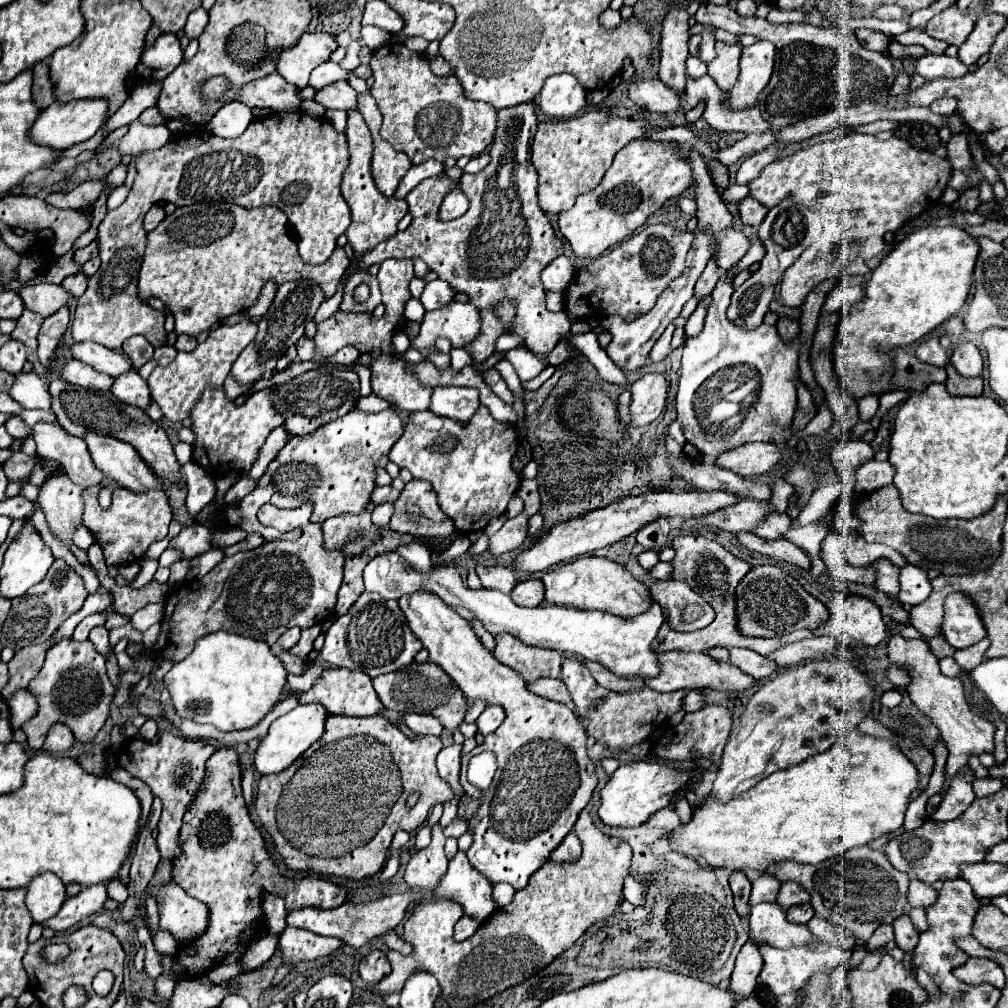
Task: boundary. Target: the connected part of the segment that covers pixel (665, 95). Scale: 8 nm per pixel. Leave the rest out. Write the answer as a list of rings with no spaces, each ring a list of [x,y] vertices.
[[[658,78],[634,80],[628,84],[628,98],[650,112],[674,114],[682,108],[682,96],[662,84]]]

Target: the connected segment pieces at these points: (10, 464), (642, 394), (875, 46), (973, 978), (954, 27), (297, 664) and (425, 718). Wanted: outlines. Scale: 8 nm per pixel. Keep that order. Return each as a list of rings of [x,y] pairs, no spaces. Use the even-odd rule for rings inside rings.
[[[14,452],[6,462],[4,462],[4,472],[8,480],[22,480],[24,476],[30,476],[32,468],[38,464],[38,456],[30,458],[24,452]]]
[[[646,374],[630,388],[630,426],[646,426],[654,422],[666,404],[666,378],[662,374]]]
[[[860,28],[860,30],[856,30],[854,34],[856,34],[858,42],[860,42],[864,48],[868,48],[868,50],[882,52],[882,50],[888,48],[888,40],[890,40],[890,38],[884,36],[882,32],[874,32],[874,30],[868,30],[868,28]]]
[[[968,958],[966,964],[954,968],[952,974],[970,986],[992,984],[1002,990],[1006,984],[1006,976],[1004,976],[1002,968],[996,962],[986,960],[986,958]]]
[[[954,2],[952,6],[948,6],[940,14],[936,14],[926,24],[926,34],[936,40],[944,40],[948,44],[960,46],[972,32],[976,20],[978,20],[976,12],[960,12]]]
[[[288,650],[276,652],[276,656],[282,660],[282,664],[284,664],[284,668],[286,668],[288,672],[292,672],[292,674],[302,674],[302,672],[304,672],[302,660],[300,660],[298,656],[294,656],[294,654],[288,654]]]
[[[404,714],[404,724],[414,732],[414,734],[432,734],[440,736],[442,734],[442,724],[438,718],[430,714]]]

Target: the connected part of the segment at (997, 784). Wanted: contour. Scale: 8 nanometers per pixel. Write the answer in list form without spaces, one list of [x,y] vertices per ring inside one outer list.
[[[984,778],[984,780],[974,780],[974,794],[976,798],[984,798],[984,796],[990,796],[994,792],[998,792],[1002,788],[1002,780],[998,778]]]

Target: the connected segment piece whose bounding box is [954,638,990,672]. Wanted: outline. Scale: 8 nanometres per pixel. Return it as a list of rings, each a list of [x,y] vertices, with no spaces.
[[[984,638],[984,640],[980,640],[978,644],[974,644],[974,646],[970,646],[970,648],[956,650],[956,652],[954,652],[954,660],[956,660],[966,672],[970,672],[970,670],[974,670],[974,668],[984,660],[984,652],[988,650],[988,646],[990,646],[990,640]]]

